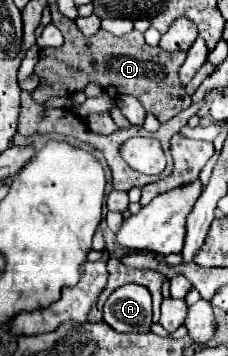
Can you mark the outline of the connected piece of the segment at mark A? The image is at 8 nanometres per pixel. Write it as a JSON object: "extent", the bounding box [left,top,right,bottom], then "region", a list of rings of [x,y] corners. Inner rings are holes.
{"extent":[103,285,151,333],"region":[[[123,285],[103,307],[103,321],[119,333],[147,333],[151,327],[151,293],[147,287]]]}

